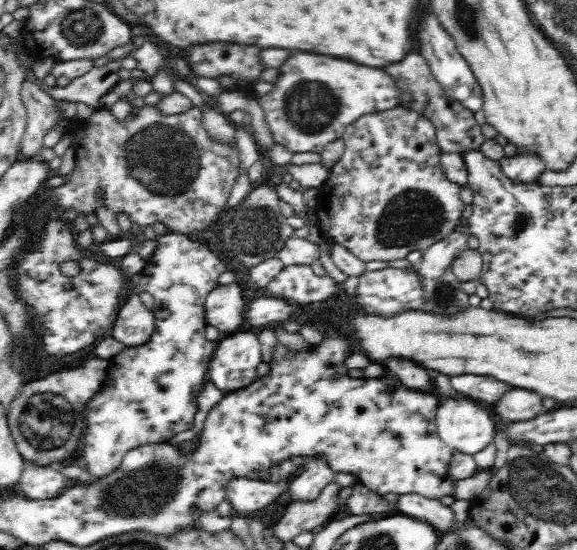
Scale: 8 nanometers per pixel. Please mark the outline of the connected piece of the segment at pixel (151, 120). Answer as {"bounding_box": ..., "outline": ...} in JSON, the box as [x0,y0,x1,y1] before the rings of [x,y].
{"bounding_box":[39,103,239,234],"outline":[[[145,103],[145,105],[138,109],[136,114],[130,112],[126,119],[123,121],[117,121],[115,115],[111,113],[111,110],[103,109],[103,111],[95,111],[91,115],[91,119],[83,121],[83,123],[75,123],[69,131],[71,135],[71,145],[75,149],[75,169],[70,171],[69,181],[60,187],[49,188],[45,190],[45,193],[39,197],[39,205],[43,203],[57,203],[59,207],[64,209],[75,209],[78,213],[97,213],[99,208],[107,208],[107,211],[113,213],[125,213],[134,225],[138,226],[141,231],[147,225],[153,225],[153,223],[163,223],[169,229],[169,231],[178,232],[181,234],[191,233],[197,231],[197,229],[203,229],[217,219],[219,213],[223,211],[225,205],[227,205],[227,199],[229,199],[229,193],[235,185],[235,179],[239,177],[239,153],[237,152],[237,146],[229,145],[229,143],[218,143],[209,137],[209,133],[205,131],[205,123],[203,123],[203,113],[199,108],[194,105],[191,109],[188,109],[185,113],[162,113],[162,110],[158,108],[158,104],[151,105]]]}

